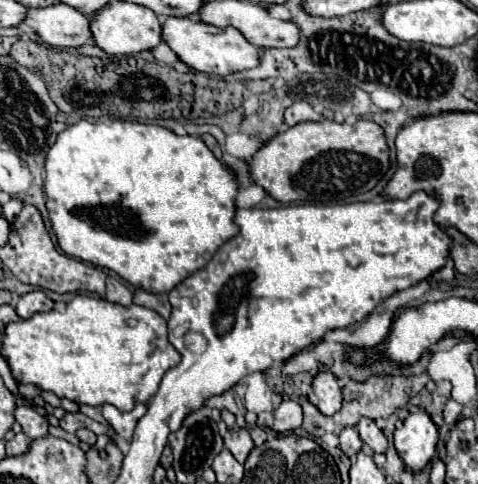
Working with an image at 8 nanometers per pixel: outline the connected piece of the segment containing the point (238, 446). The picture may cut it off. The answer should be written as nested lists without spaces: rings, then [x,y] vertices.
[[[232,428],[232,430],[228,430],[226,434],[224,434],[224,446],[232,452],[232,456],[240,462],[240,464],[244,464],[244,460],[246,460],[246,456],[250,454],[250,450],[254,448],[254,442],[252,442],[252,438],[250,438],[250,434],[248,434],[248,430],[246,428]]]

